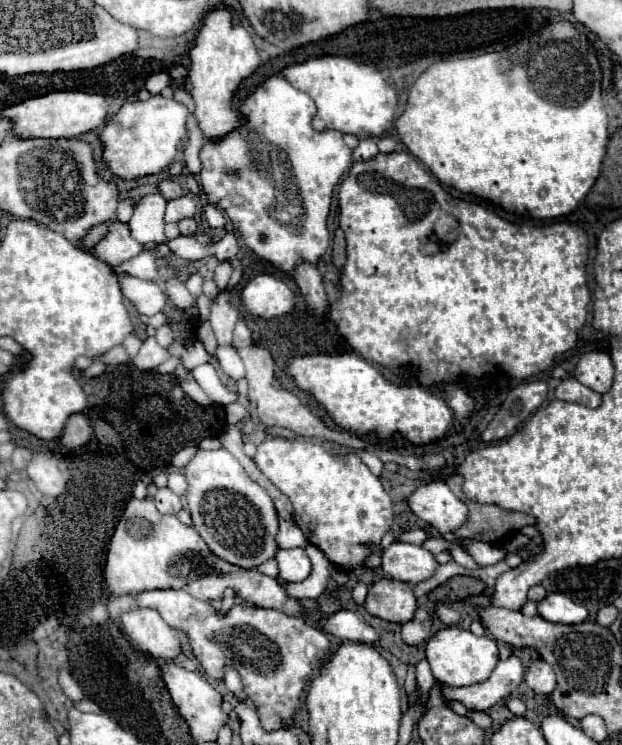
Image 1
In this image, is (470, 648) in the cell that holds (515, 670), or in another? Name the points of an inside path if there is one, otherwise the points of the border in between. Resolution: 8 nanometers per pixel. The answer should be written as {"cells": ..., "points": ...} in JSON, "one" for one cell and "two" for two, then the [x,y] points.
{"cells":"two","points":[[441,685],[459,688],[486,681],[500,660]]}

